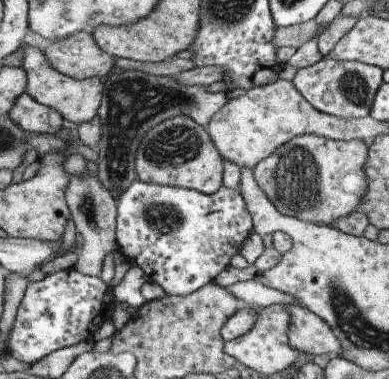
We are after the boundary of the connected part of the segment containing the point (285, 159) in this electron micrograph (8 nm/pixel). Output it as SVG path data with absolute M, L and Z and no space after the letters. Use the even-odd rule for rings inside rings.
M300 134L288 140L252 169L254 181L266 194L270 203L282 215L298 218L324 226L334 225L339 217L358 209L358 199L366 189L363 165L367 156L367 146L362 140L333 140L314 134Z

